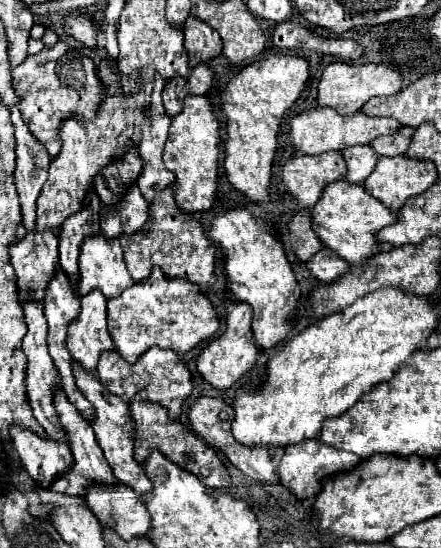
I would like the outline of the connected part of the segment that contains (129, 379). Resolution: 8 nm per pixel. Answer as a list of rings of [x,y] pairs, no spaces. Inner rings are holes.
[[[153,346],[149,352],[145,352],[137,364],[129,364],[121,358],[121,354],[117,352],[105,352],[99,360],[99,366],[97,366],[97,376],[99,376],[99,382],[115,396],[123,398],[125,402],[133,400],[133,396],[141,390],[147,392],[149,400],[151,402],[157,402],[161,406],[165,406],[169,410],[169,416],[173,420],[179,418],[183,406],[185,406],[185,400],[191,396],[193,392],[193,384],[191,384],[191,372],[187,370],[185,362],[183,362],[183,356],[173,352],[173,350],[163,350],[163,348],[157,348]]]

